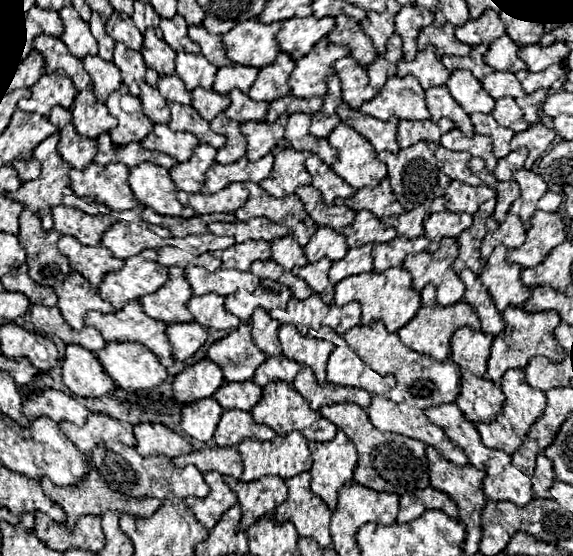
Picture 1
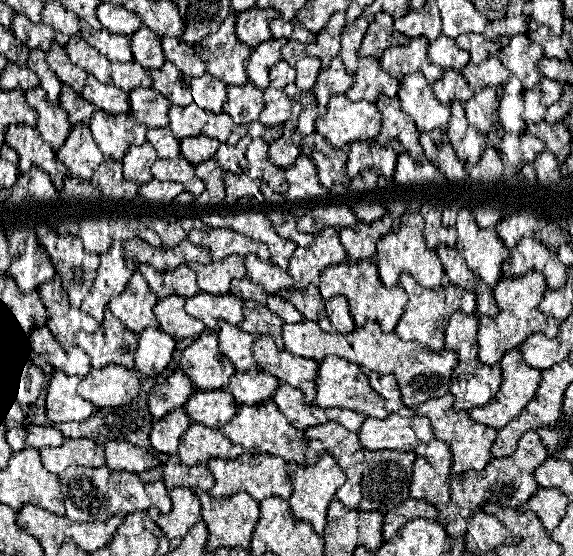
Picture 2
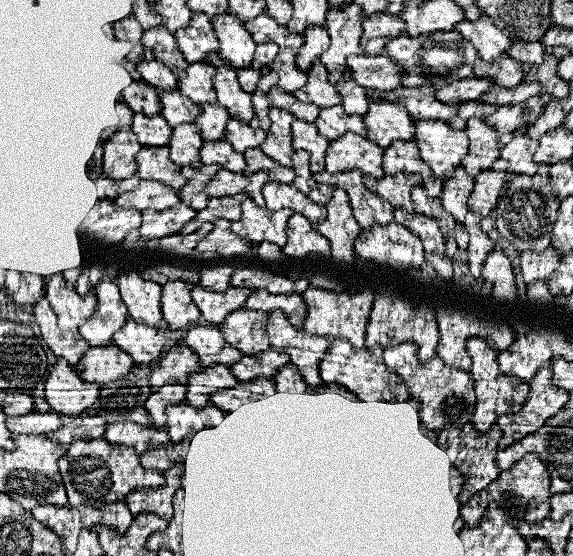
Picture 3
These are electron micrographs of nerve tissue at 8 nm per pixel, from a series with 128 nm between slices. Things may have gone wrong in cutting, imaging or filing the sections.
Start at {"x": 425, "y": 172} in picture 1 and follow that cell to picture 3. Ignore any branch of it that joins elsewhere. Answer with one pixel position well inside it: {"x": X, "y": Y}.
{"x": 397, "y": 248}

